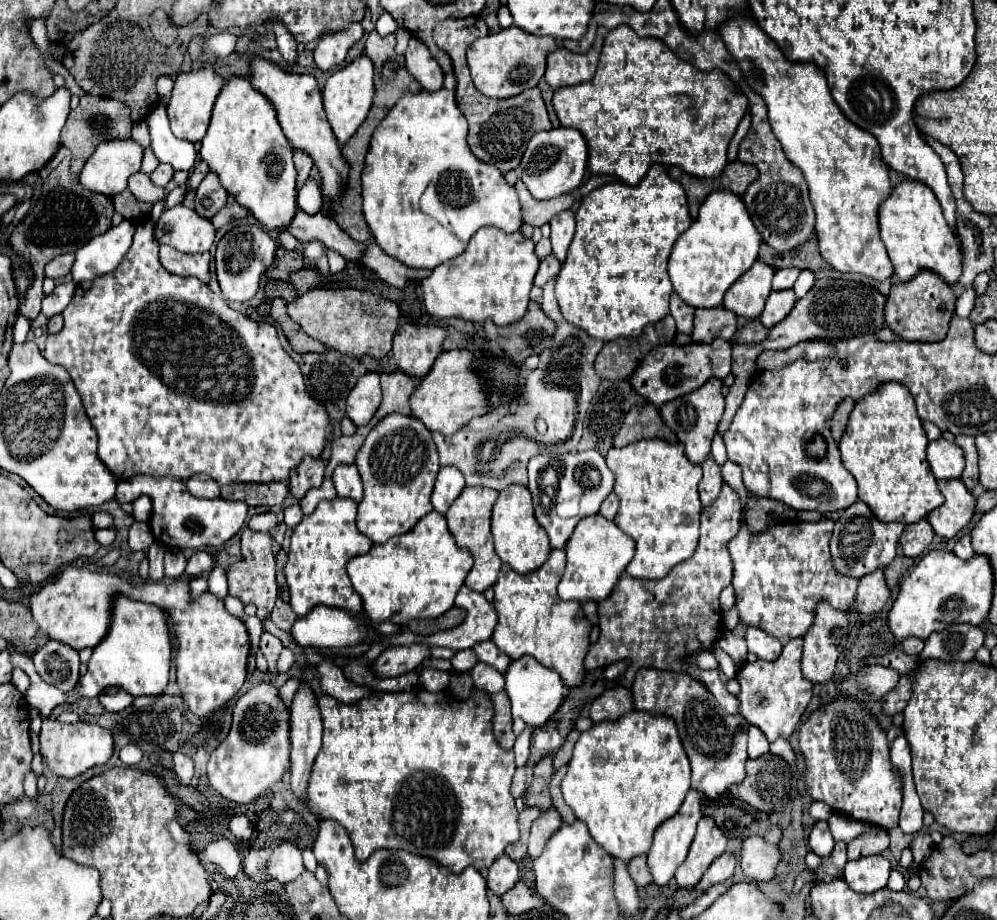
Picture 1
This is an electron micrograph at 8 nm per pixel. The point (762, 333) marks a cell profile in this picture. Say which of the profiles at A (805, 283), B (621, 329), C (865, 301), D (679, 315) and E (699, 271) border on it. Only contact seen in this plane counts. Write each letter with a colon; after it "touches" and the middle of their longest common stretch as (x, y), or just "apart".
A: apart
B: apart
C: touches (765, 338)
D: apart
E: apart

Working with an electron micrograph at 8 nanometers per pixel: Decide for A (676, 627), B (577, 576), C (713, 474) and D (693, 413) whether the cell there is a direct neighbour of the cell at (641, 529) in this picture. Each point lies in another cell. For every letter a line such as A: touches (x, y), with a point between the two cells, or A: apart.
A: touches (677, 564)
B: touches (628, 536)
C: touches (697, 488)
D: touches (686, 455)

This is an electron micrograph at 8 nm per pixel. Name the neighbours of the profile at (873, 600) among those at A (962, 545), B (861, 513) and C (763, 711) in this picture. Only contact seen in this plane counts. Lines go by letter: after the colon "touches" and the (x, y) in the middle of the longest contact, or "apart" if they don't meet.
A: apart
B: touches (872, 571)
C: apart

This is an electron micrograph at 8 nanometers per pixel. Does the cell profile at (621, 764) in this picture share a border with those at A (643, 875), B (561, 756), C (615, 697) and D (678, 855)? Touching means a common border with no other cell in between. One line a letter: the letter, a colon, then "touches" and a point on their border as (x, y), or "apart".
A: touches (636, 856)
B: touches (573, 748)
C: touches (614, 719)
D: touches (666, 819)

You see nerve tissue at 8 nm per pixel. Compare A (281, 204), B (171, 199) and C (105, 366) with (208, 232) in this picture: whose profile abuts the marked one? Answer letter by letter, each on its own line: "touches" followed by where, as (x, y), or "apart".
A: apart
B: touches (172, 206)
C: touches (155, 236)

